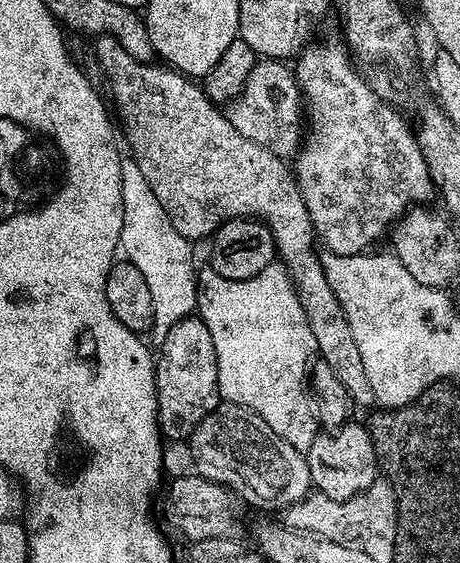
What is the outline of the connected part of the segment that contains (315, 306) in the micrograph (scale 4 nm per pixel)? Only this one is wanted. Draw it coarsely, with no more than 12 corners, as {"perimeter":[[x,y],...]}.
{"perimeter":[[94,40],[130,154],[189,241],[257,219],[318,358],[374,404],[288,160],[188,76]]}

